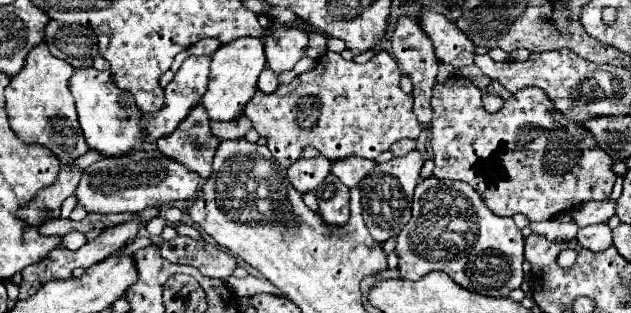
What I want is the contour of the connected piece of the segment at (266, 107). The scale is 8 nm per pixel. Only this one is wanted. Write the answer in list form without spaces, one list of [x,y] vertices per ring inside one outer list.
[[[374,50],[374,56],[364,64],[344,60],[338,52],[326,52],[310,72],[298,74],[290,84],[280,84],[272,94],[256,90],[252,100],[246,104],[244,114],[252,120],[256,132],[266,138],[266,146],[270,148],[272,156],[286,166],[300,158],[304,146],[314,146],[332,162],[348,156],[374,160],[382,152],[388,152],[396,140],[418,138],[422,132],[422,126],[418,124],[412,108],[412,96],[402,92],[400,78],[402,72],[398,68],[398,62],[386,50]]]

